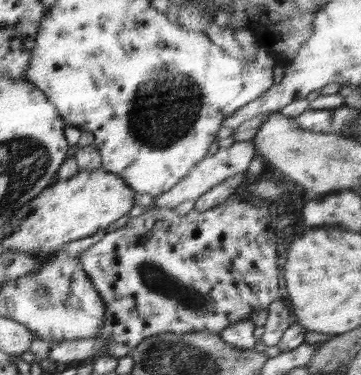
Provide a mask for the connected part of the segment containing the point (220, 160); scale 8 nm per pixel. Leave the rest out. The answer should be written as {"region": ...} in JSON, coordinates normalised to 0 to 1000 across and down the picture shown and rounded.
{"region":[[[651,376],[634,395],[607,392],[598,411],[576,411],[565,419],[557,432],[548,432],[526,451],[526,459],[493,491],[443,517],[443,523],[429,525],[424,533],[427,552],[482,557],[485,549],[512,533],[554,528],[565,512],[582,507],[598,491],[609,491],[626,475],[643,475],[643,469],[654,469],[665,459],[679,461],[706,416],[712,413],[698,376]]]}

